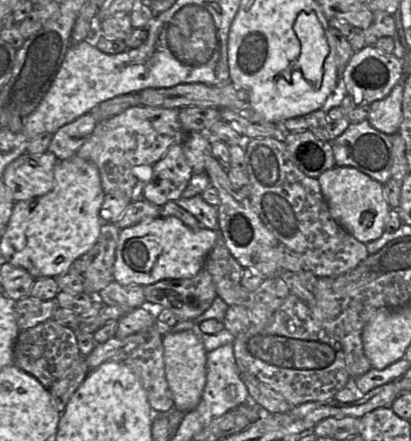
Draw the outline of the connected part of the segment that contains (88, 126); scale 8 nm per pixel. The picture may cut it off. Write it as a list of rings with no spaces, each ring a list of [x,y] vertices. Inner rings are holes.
[[[91,113],[62,126],[54,135],[47,151],[56,155],[59,161],[75,155],[95,129],[98,121]]]

